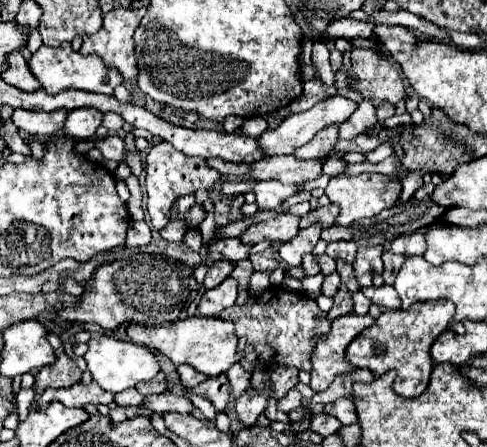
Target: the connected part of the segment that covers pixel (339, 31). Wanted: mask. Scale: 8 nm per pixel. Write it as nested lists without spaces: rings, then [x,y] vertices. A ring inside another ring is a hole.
[[[339,19],[331,25],[327,25],[327,29],[317,37],[319,41],[327,43],[327,41],[333,41],[333,39],[339,39],[339,37],[345,37],[345,39],[355,39],[355,37],[371,37],[373,33],[373,23],[367,23],[367,21],[357,21],[357,19]]]

